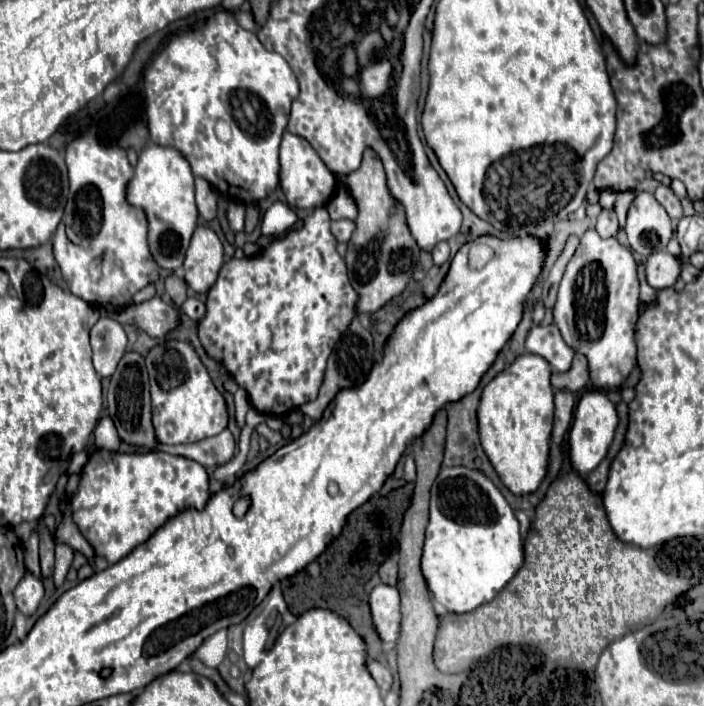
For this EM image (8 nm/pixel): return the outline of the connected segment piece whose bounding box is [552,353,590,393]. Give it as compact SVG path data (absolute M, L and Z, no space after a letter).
M576 353L572 369L568 373L554 373L552 375L552 387L556 391L570 391L570 393L578 393L580 389L584 389L590 381L588 375L588 361L584 359L584 355Z

